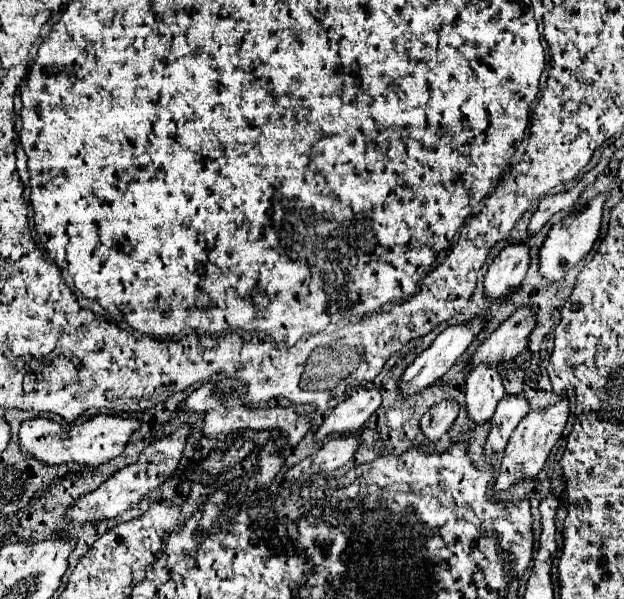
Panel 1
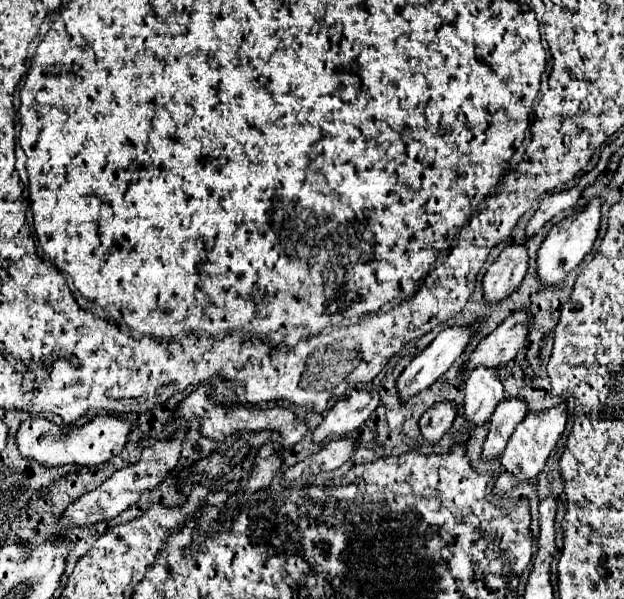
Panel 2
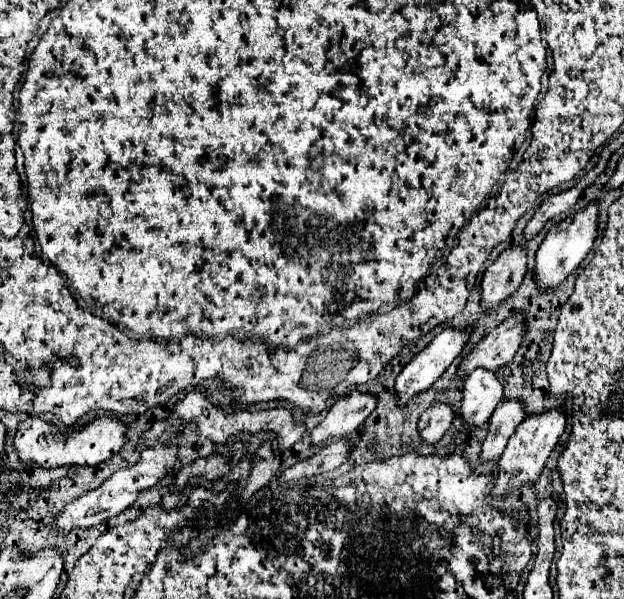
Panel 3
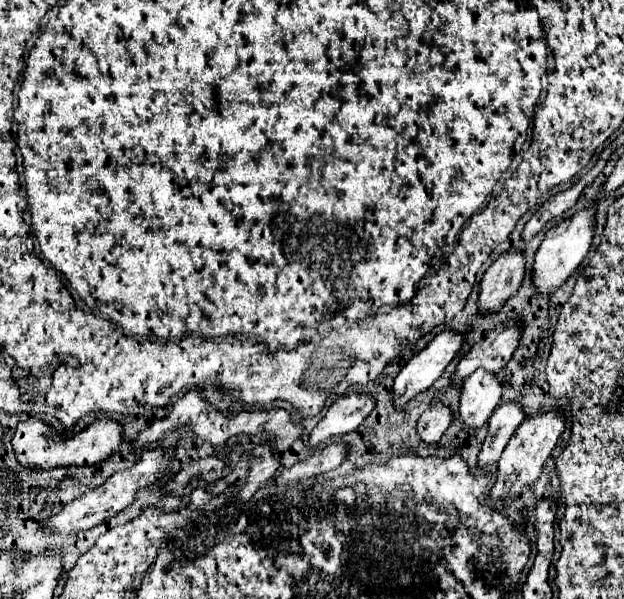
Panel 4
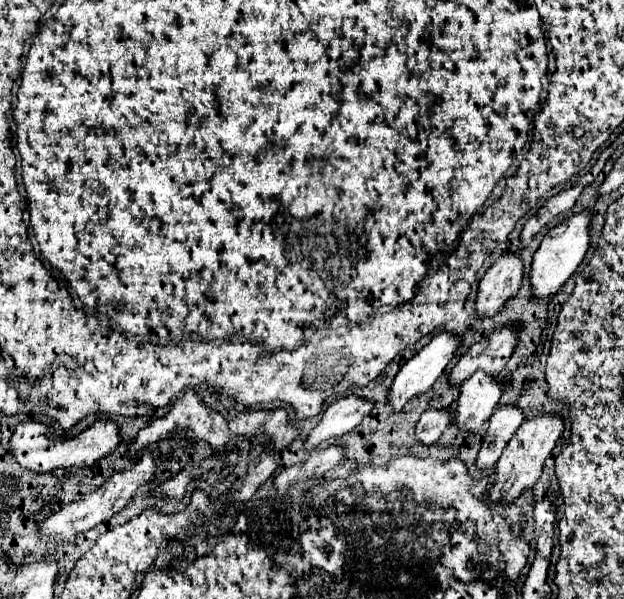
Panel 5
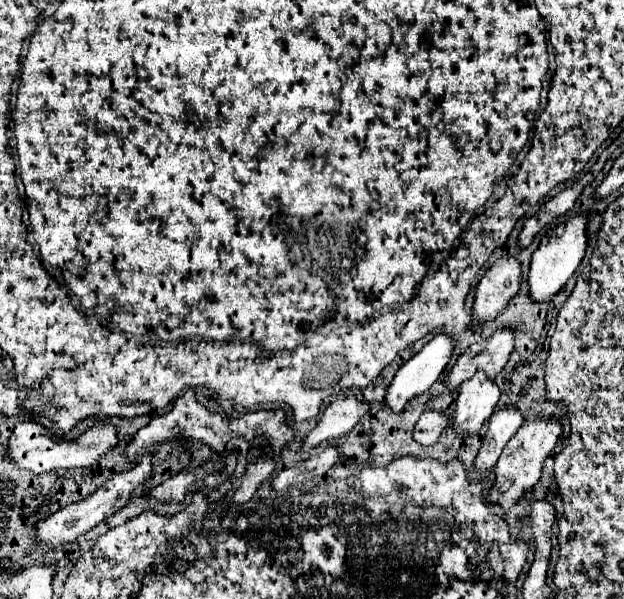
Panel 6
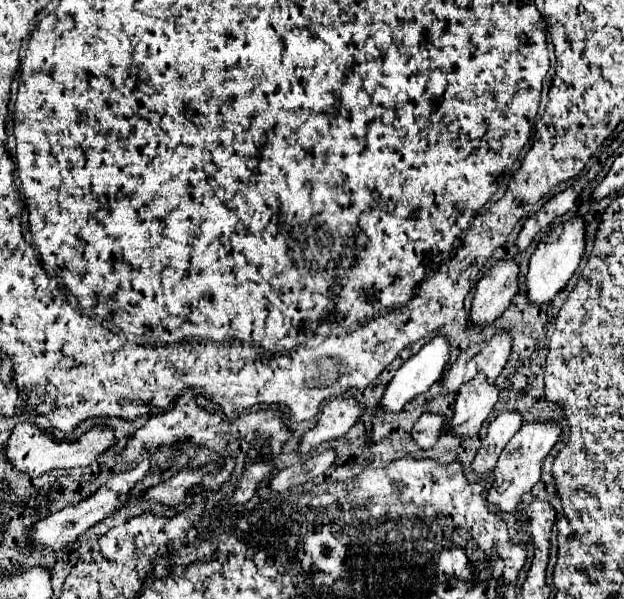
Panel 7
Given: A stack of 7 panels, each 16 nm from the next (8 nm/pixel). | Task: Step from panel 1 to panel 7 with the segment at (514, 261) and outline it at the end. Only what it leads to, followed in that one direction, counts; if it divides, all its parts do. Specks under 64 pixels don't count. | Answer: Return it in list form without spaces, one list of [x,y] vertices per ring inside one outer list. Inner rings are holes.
[[[500,260],[490,272],[482,276],[470,308],[470,322],[486,328],[494,324],[510,306],[518,292],[518,264],[514,260]]]

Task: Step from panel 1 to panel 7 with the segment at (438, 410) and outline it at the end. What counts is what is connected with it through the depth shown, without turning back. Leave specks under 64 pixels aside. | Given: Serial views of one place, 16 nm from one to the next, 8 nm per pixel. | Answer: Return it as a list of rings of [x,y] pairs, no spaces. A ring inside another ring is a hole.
[[[422,414],[420,420],[414,424],[412,430],[412,440],[420,446],[420,448],[432,448],[442,432],[444,426],[444,418],[438,414]]]

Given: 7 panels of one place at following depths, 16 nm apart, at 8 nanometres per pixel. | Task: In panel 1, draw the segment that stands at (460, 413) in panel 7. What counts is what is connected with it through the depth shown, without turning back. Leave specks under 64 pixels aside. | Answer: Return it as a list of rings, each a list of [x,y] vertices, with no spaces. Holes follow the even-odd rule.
[[[474,368],[466,378],[466,414],[474,424],[492,418],[498,402],[504,398],[504,386],[496,368]]]

